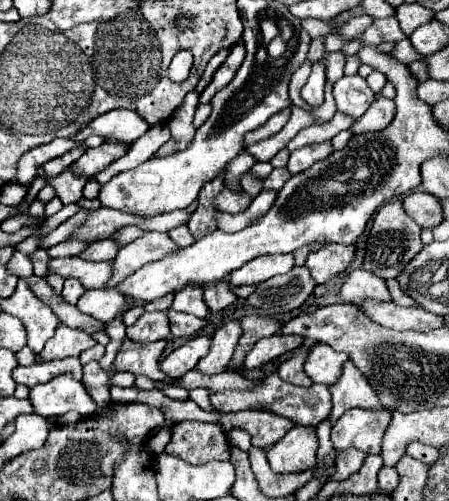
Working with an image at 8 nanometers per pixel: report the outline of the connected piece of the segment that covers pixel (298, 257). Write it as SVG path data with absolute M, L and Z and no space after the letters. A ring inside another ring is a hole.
M325 242L323 244L307 244L307 246L301 246L299 250L295 250L293 252L293 256L295 256L295 266L303 266L305 264L305 260L307 260L307 254L311 254L311 250L321 250L323 246L327 246Z

